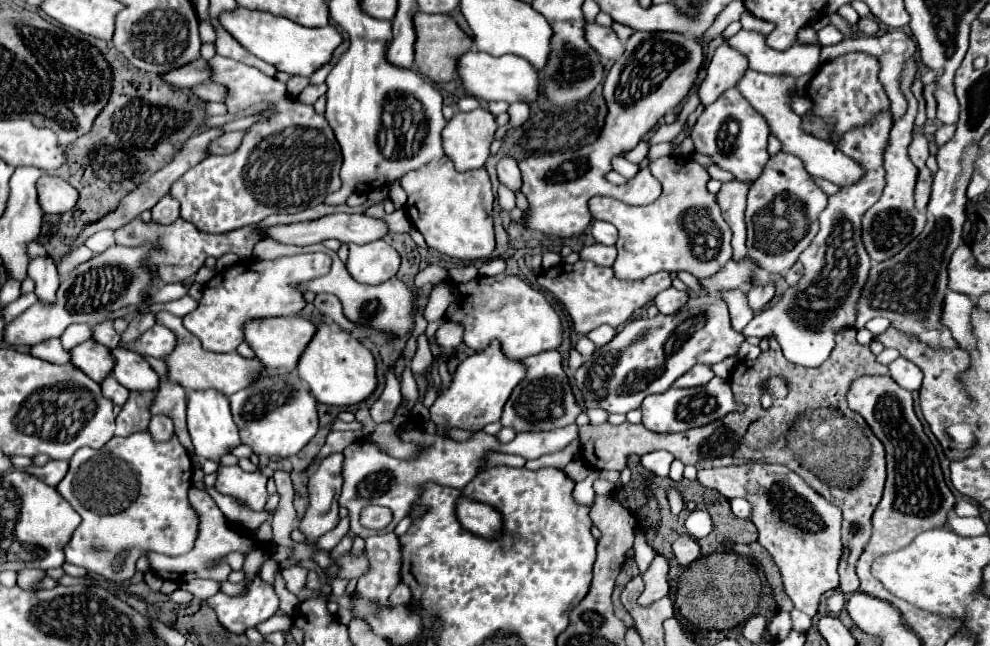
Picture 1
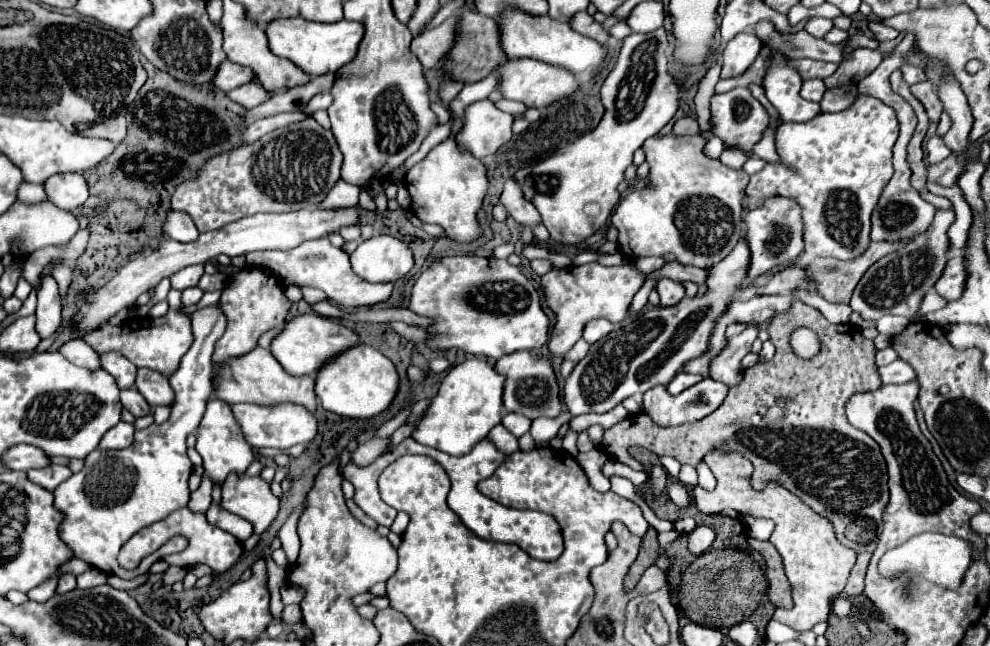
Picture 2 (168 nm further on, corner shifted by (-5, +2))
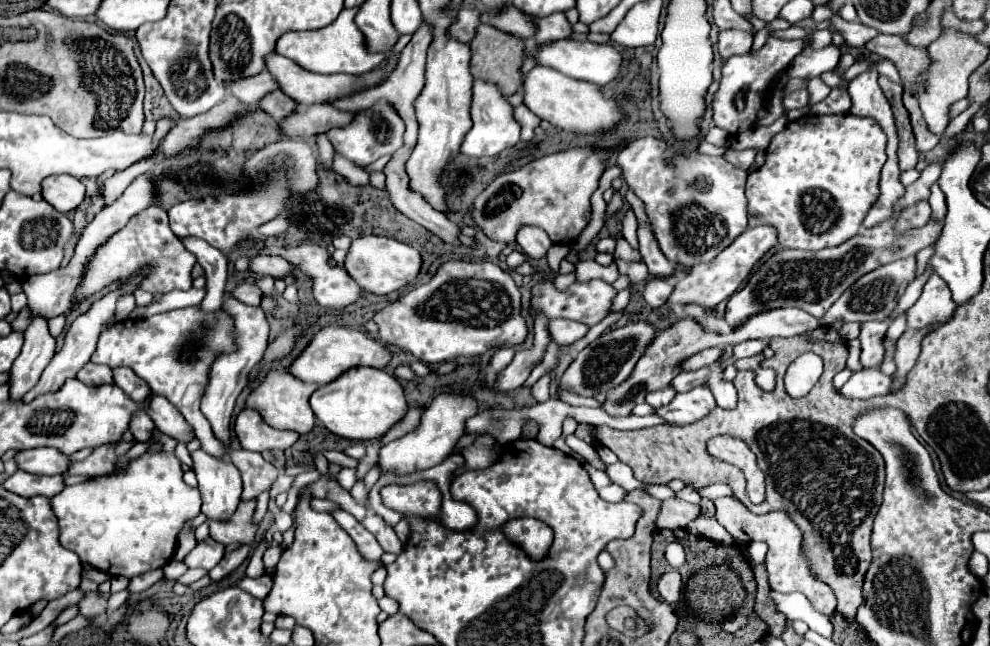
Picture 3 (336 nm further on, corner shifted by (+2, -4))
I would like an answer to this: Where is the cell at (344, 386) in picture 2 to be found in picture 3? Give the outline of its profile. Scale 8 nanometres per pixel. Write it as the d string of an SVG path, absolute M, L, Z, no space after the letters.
M374 367L350 369L350 373L344 373L328 385L322 385L312 393L310 405L326 429L350 441L380 439L398 421L402 421L408 411L408 403L398 379Z

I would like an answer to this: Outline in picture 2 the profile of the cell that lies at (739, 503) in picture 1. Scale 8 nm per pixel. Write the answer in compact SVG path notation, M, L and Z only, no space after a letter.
M739 513L739 517L745 523L745 527L747 527L747 531L749 531L751 537L757 537L761 541L765 541L765 539L771 537L771 533L773 533L773 521L761 519L761 517L753 517L749 513Z

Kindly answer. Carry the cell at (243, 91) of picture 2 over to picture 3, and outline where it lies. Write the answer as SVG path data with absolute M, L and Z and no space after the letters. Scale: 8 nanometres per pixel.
M270 93L270 97L264 97L258 105L262 105L262 111L272 115L276 121L282 121L282 117L288 117L298 111L296 101L292 101L286 93Z

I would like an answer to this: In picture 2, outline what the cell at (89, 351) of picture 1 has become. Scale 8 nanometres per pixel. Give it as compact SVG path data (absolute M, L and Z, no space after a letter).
M109 351L109 353L101 353L101 367L117 381L119 389L129 389L135 383L135 371L137 367L133 367L133 363L129 363L123 355L117 355L117 351Z

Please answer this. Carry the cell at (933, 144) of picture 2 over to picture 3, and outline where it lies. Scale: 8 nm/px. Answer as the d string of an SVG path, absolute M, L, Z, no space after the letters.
M930 163L918 181L914 181L910 187L906 187L906 193L896 201L894 205L894 215L874 227L862 227L854 237L848 241L836 245L836 247L826 247L820 251L802 251L802 249L780 249L776 251L768 261L764 261L754 275L748 277L746 285L734 293L728 303L726 303L726 323L730 329L738 329L746 319L770 311L770 309L780 309L780 307L800 307L808 311L810 315L822 317L832 303L862 275L888 265L898 259L906 259L916 255L920 249L934 245L936 239L942 233L942 221L930 219L924 227L916 229L906 229L906 231L896 231L896 221L900 213L906 207L916 205L918 201L928 201L930 197L930 187L936 183L940 175L940 165Z

